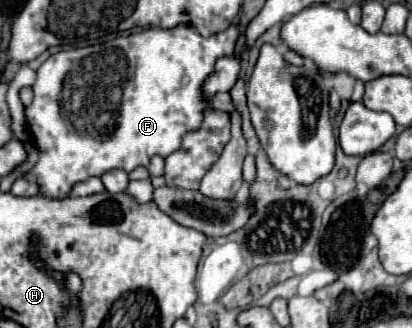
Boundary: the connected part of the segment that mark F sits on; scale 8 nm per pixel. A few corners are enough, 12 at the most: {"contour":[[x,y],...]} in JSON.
{"contour":[[237,27],[67,49],[25,107],[45,197],[201,125]]}

